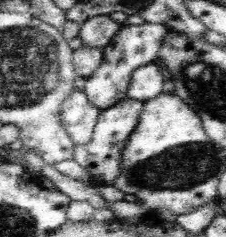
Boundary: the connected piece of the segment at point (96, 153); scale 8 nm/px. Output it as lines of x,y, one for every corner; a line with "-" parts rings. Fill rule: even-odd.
125,98
116,102
113,106
107,107
100,112
99,118
92,131
91,139
87,143
74,144
72,147
72,156
83,168
85,168
91,178
95,181
102,182
105,185
113,185
115,180
122,172
122,150
126,148
126,142
129,141
130,136
134,132
134,128
139,122
143,110
144,102
132,98

